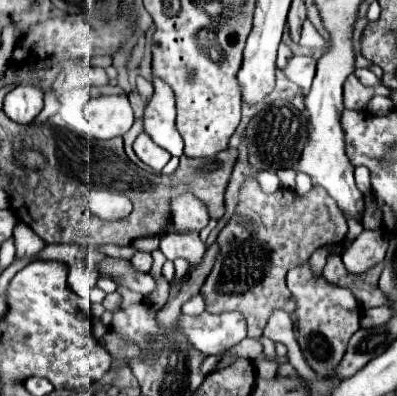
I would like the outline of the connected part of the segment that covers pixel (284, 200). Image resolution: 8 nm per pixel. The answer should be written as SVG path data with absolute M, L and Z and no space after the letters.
M250 179L240 189L236 213L220 231L216 243L220 253L202 285L208 313L240 311L246 319L250 335L262 335L268 315L274 309L294 313L294 299L286 287L288 269L304 263L318 247L344 241L348 223L340 209L324 191L314 189L306 197L298 197L290 189L272 195L260 191Z

